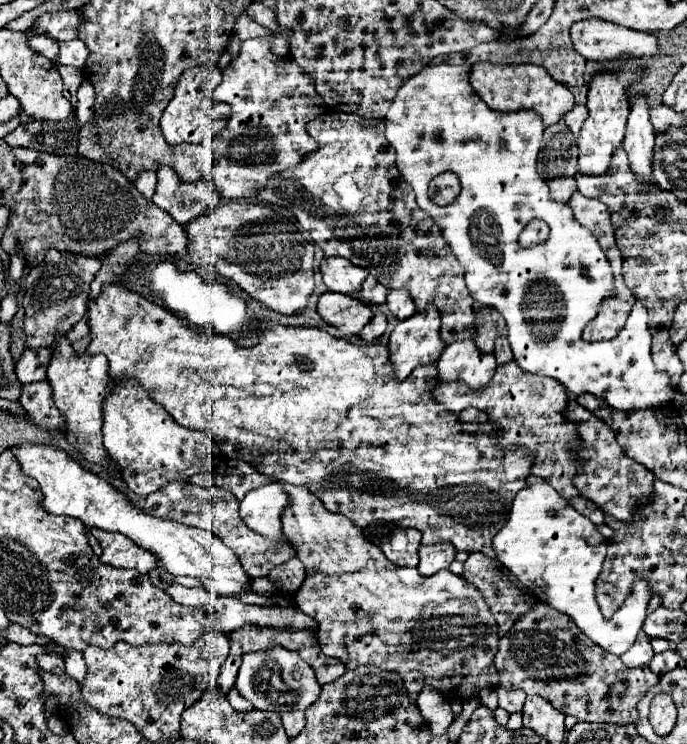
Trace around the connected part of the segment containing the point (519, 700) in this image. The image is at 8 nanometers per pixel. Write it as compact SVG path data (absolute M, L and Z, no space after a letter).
M496 688L498 694L498 706L504 708L506 712L520 712L526 700L524 690L506 690L506 688Z

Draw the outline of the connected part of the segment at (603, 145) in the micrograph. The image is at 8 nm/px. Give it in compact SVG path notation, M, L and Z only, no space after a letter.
M628 64L622 68L618 74L598 74L590 82L588 90L588 118L580 130L580 136L576 140L580 156L578 156L578 168L586 176L602 176L610 168L610 160L614 150L622 144L624 140L624 130L626 130L626 118L628 118L628 96L626 96L626 86L632 80L634 72L640 66Z

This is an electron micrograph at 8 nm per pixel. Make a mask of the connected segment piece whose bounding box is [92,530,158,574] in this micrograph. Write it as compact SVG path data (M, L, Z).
M92 530L92 536L102 546L100 562L116 566L116 568L136 568L142 574L152 570L158 562L158 558L152 552L142 550L132 540L124 538L122 534L108 534L106 530Z

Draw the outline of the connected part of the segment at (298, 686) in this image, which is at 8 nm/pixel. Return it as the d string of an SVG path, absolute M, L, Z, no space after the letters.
M274 646L268 652L248 652L242 656L242 666L236 678L238 692L250 700L258 710L276 710L280 714L306 710L320 696L320 684L316 682L314 670L292 650Z

